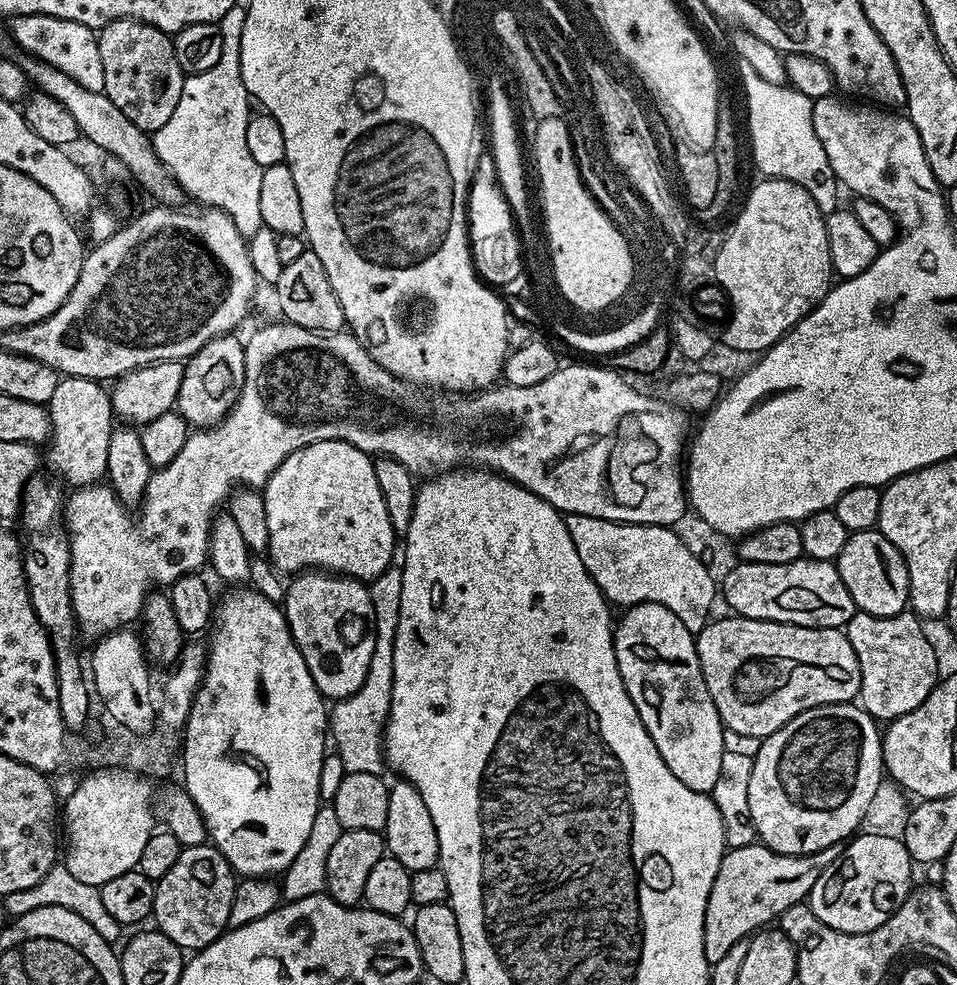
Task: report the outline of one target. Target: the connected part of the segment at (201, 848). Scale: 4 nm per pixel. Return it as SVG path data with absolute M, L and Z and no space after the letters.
M211 843L181 847L178 862L156 881L152 916L161 937L180 948L199 950L210 946L228 928L230 906L238 877L230 862Z

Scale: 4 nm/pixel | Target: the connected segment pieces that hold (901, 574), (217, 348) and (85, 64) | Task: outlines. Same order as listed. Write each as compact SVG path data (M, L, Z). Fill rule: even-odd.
M880 531L851 533L846 546L842 546L842 554L838 554L834 563L859 611L869 612L872 616L896 616L908 608L906 562Z
M232 334L216 336L210 342L206 342L206 346L202 346L202 350L189 356L184 364L184 377L182 386L178 390L175 411L179 412L181 418L193 429L211 428L213 424L220 423L240 397L244 381L244 344L236 341L236 338Z
M13 16L10 24L13 38L24 47L25 53L50 62L62 70L62 74L70 74L70 78L86 86L86 90L103 92L102 54L98 54L97 33L93 29L53 16Z

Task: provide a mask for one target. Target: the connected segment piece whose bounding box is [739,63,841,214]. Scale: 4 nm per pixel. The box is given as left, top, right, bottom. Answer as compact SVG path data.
M741 63L739 67L740 76L744 79L744 96L748 99L748 136L752 139L752 160L761 172L759 175L794 182L802 186L810 198L814 198L821 212L835 212L841 189L826 158L826 150L822 142L818 142L818 134L814 134L813 100L791 86L772 85L764 81L748 64Z

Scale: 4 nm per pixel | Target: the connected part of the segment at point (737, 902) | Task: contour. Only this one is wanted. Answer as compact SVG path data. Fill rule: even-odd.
M759 842L741 848L728 848L718 866L718 874L714 878L714 886L710 890L710 898L706 902L704 949L709 965L718 963L729 952L730 946L734 946L734 942L748 940L765 926L771 925L783 912L790 910L790 906L805 903L809 894L812 893L814 882L818 882L818 878L822 878L822 870L826 870L826 866L830 866L830 862L838 859L843 852L844 844L826 846L826 850L815 852L809 856L778 854Z

